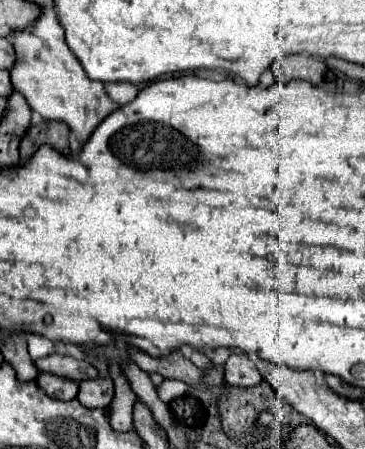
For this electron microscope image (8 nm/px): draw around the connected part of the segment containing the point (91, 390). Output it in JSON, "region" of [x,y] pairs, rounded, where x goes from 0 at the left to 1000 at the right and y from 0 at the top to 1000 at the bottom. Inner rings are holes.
{"region":[[[260,840],[222,849],[222,871],[211,889],[233,906],[293,906],[315,880],[310,844],[304,840]]]}

